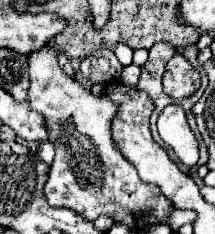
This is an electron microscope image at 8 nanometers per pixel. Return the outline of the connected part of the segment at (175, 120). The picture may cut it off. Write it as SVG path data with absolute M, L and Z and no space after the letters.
M177 104L166 106L159 114L157 130L165 144L170 146L186 166L197 163L197 139L189 129L185 111Z

